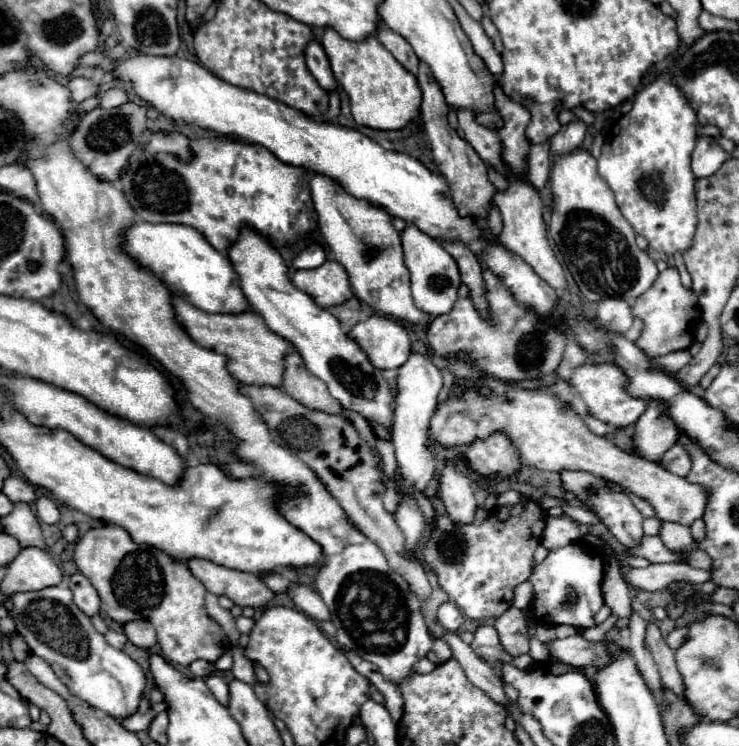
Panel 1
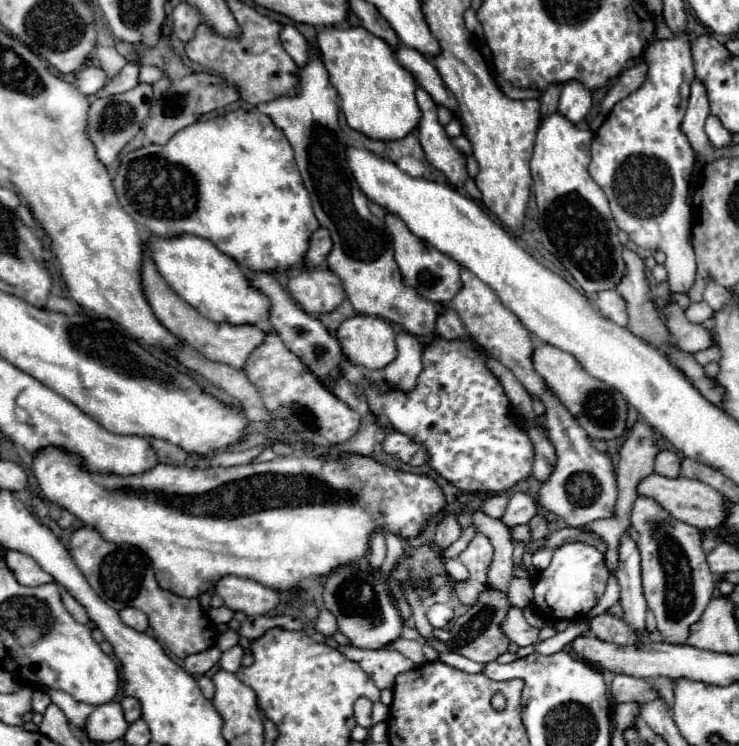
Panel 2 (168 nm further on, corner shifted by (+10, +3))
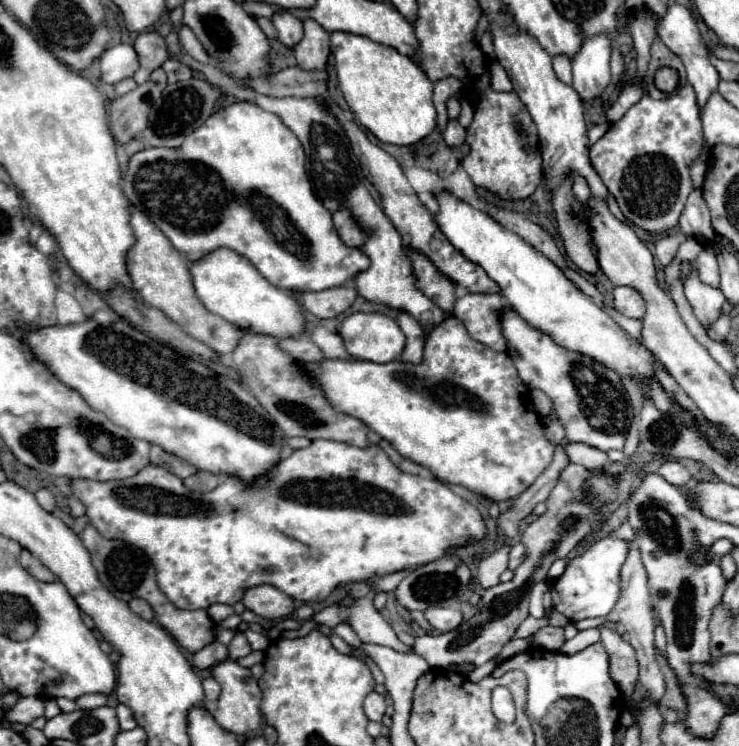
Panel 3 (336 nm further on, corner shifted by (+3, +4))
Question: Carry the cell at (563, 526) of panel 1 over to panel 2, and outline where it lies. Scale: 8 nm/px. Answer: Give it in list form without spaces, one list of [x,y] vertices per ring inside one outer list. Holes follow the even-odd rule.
[[[542,545],[540,549],[536,549],[536,551],[532,553],[532,565],[534,565],[536,569],[540,569],[540,571],[548,567],[550,559],[552,559],[552,549],[546,547],[546,545]]]

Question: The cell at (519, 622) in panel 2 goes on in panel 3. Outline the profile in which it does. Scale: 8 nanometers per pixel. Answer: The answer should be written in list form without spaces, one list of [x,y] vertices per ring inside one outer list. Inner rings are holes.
[[[545,626],[539,632],[535,632],[533,636],[535,636],[535,646],[547,648],[551,652],[557,652],[565,642],[563,628],[555,628],[555,626]]]

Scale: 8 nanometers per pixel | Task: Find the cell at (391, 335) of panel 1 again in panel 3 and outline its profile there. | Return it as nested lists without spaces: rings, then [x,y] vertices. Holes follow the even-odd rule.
[[[355,312],[347,316],[339,334],[347,352],[357,360],[391,362],[405,348],[405,336],[399,324],[379,312]]]

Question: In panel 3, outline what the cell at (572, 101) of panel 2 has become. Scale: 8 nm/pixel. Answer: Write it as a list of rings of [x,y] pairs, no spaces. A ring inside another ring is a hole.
[[[607,34],[587,36],[573,56],[573,88],[583,102],[597,98],[611,82],[611,40]]]

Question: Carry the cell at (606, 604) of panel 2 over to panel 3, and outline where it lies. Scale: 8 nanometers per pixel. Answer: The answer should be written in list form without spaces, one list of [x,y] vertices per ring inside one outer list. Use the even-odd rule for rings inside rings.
[[[591,628],[591,630],[581,630],[573,640],[567,640],[567,642],[559,648],[559,652],[563,652],[563,654],[575,654],[575,652],[581,652],[583,648],[595,644],[597,640],[599,640],[599,630],[595,630],[595,628]]]

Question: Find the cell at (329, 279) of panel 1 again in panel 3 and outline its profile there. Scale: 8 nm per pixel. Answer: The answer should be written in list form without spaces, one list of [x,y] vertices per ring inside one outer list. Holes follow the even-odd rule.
[[[351,286],[329,288],[321,292],[303,292],[301,302],[303,308],[309,310],[317,318],[335,318],[345,312],[357,298],[357,292]]]

